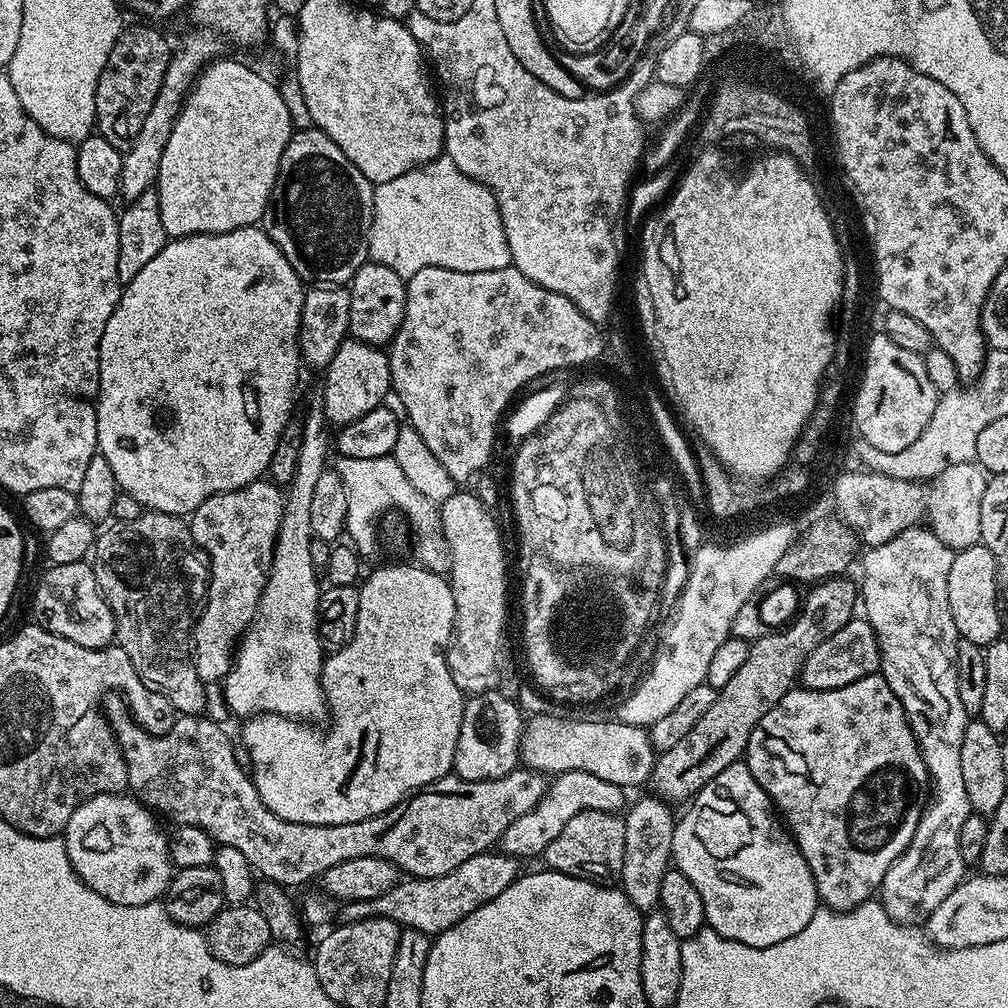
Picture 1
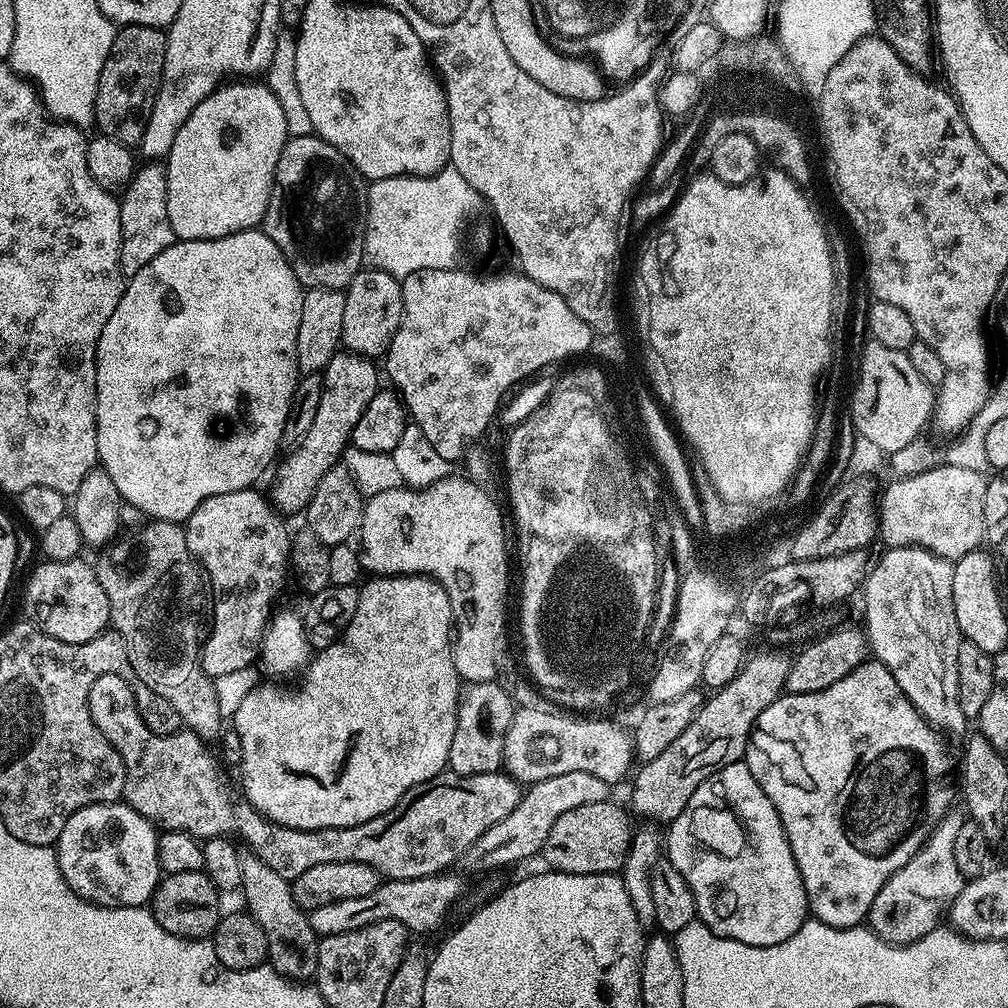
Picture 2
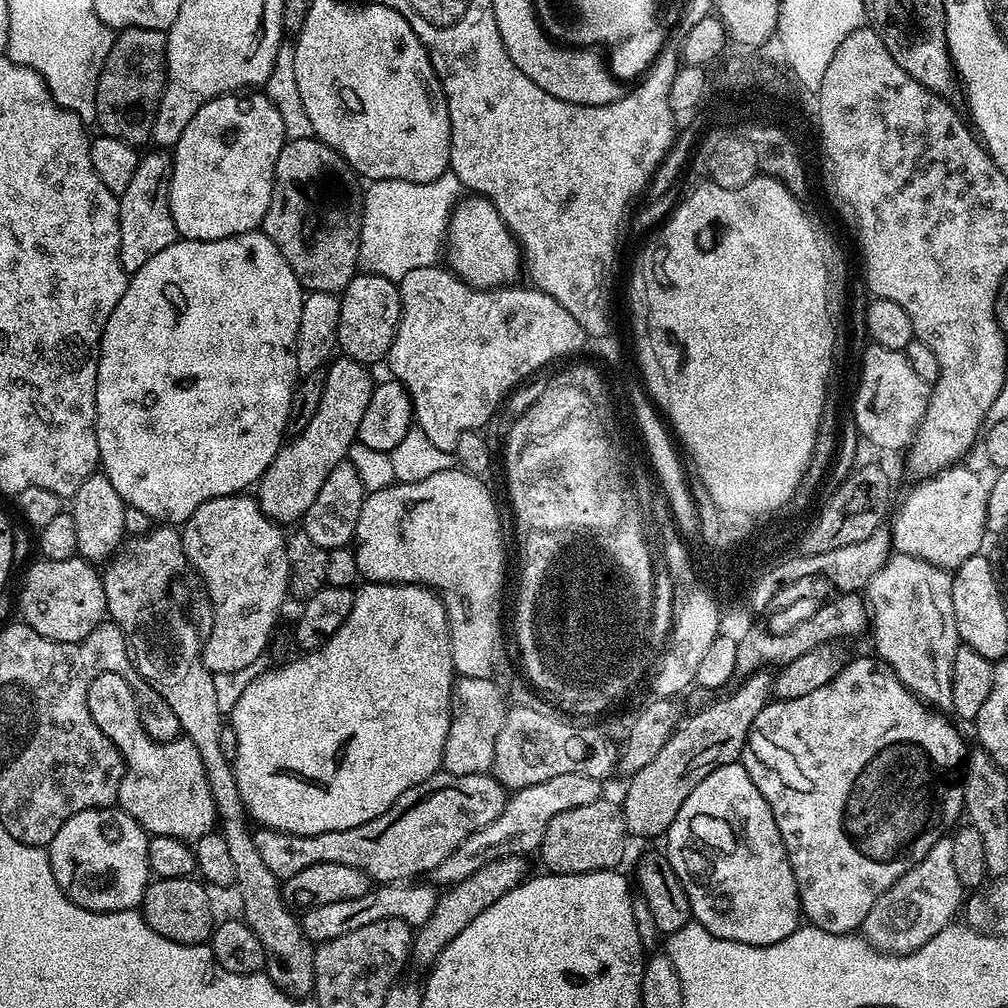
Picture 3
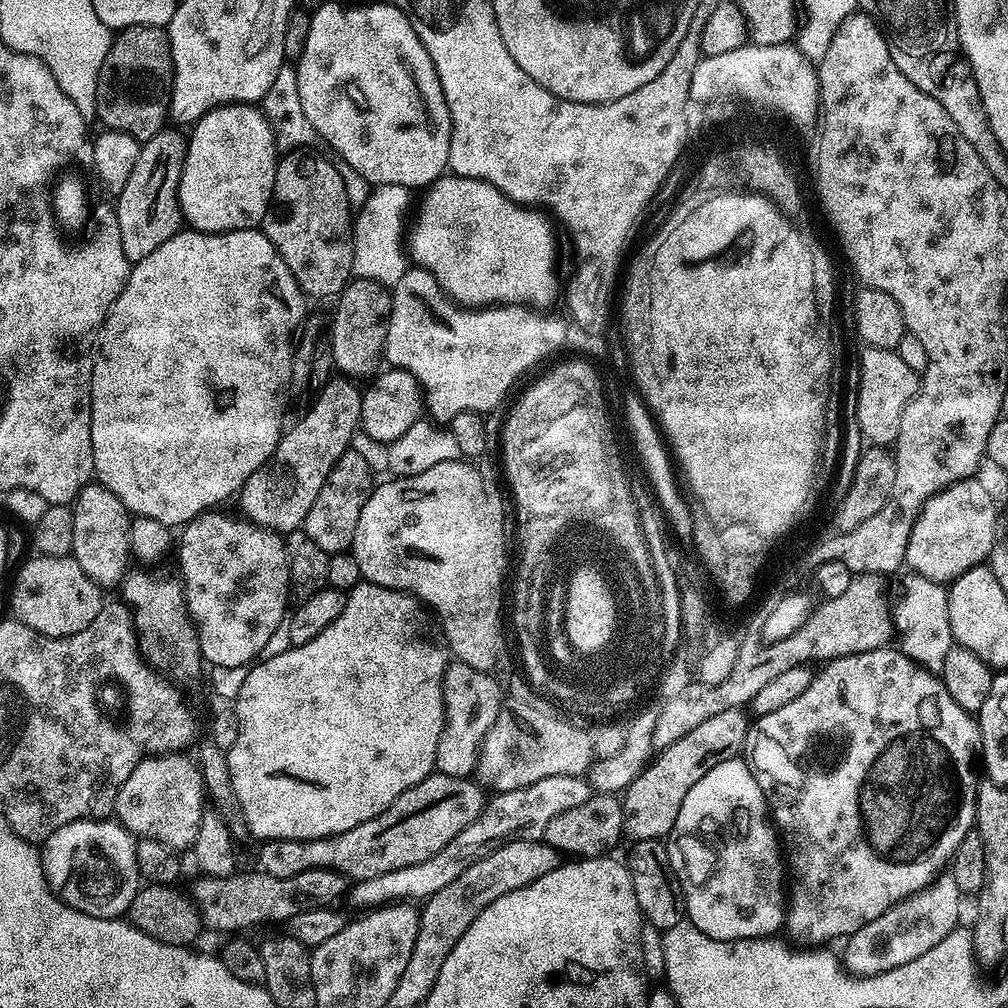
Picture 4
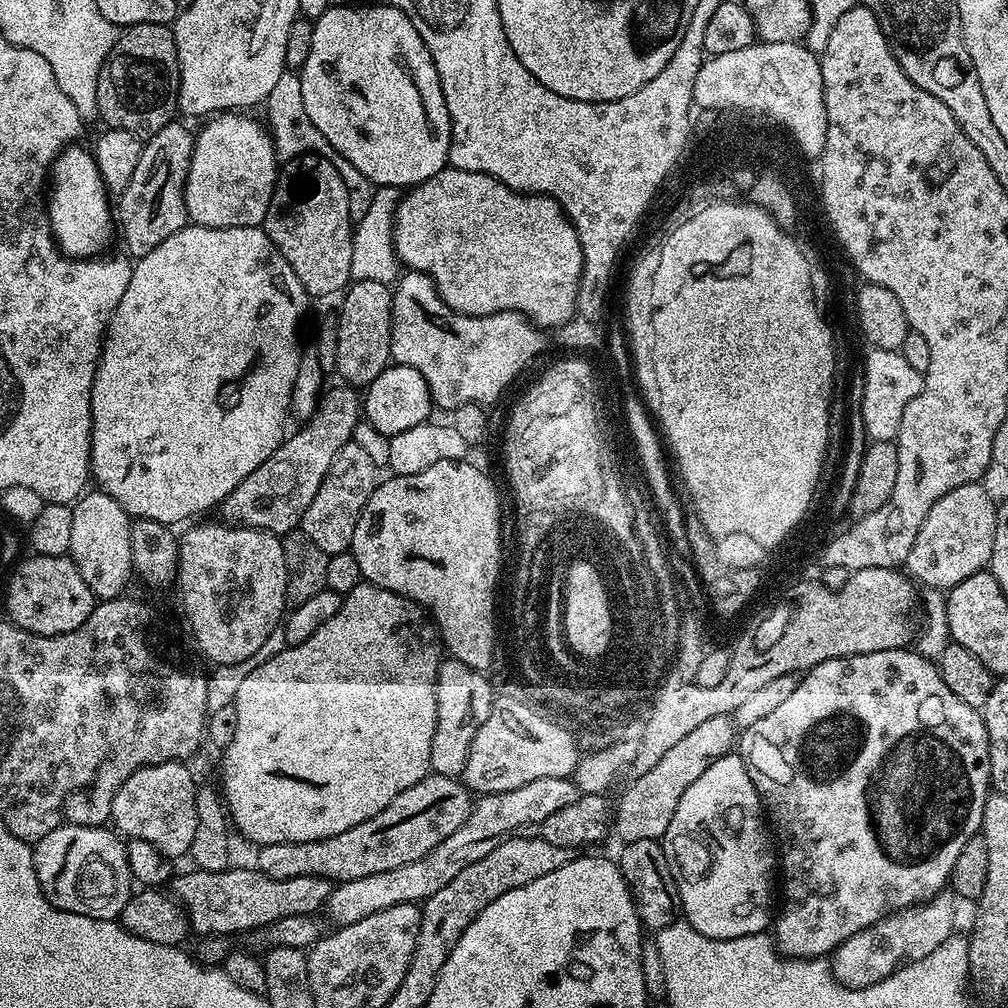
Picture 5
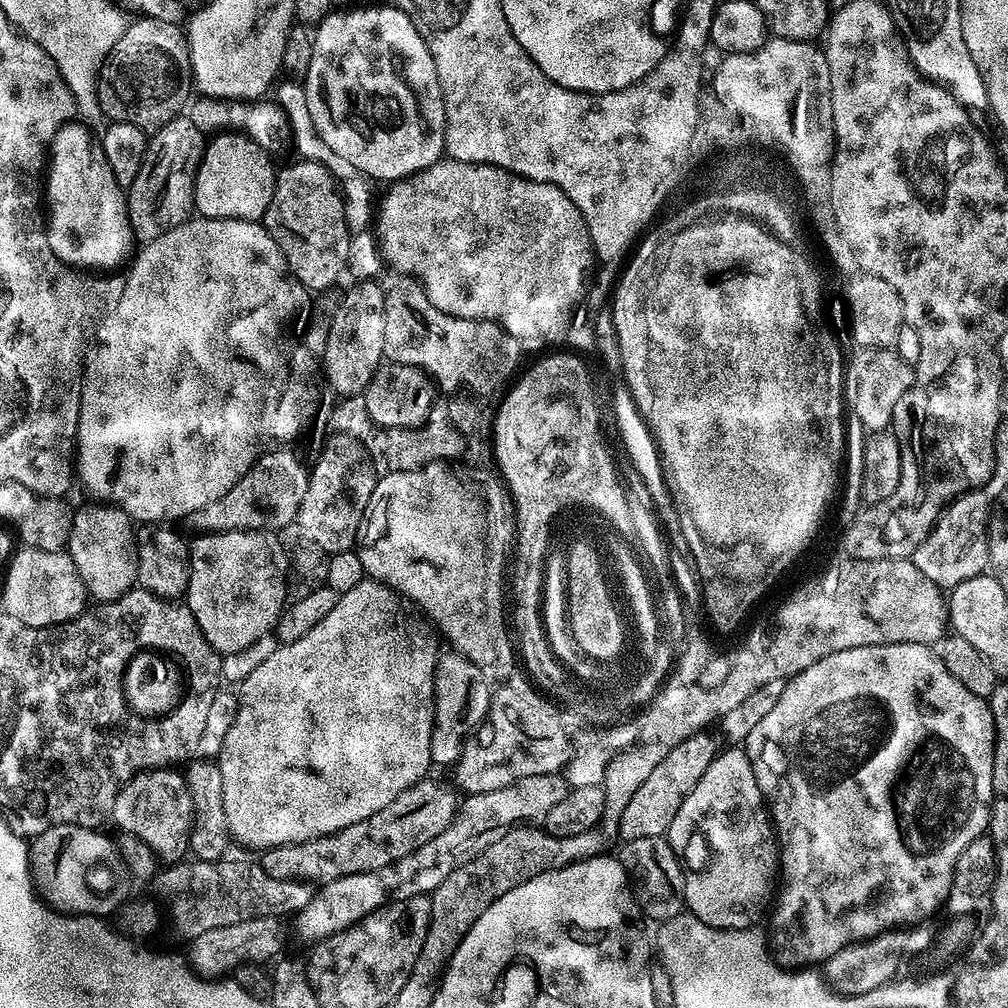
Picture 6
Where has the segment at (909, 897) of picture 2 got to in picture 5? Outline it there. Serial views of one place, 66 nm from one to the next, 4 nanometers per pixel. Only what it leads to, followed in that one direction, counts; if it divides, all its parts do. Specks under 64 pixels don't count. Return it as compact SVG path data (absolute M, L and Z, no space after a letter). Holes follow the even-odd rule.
M951 891L937 892L931 900L922 904L913 904L911 908L902 908L878 921L874 926L846 938L831 953L830 967L832 977L846 988L865 988L891 972L896 971L905 962L926 958L942 942L949 940L956 924L956 904Z

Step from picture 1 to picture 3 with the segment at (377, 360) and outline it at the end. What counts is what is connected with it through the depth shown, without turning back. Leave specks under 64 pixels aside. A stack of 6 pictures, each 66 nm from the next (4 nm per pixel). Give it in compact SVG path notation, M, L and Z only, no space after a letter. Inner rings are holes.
M341 355L327 365L325 389L318 404L317 413L310 419L310 424L301 433L293 435L281 447L280 452L270 462L254 488L254 499L260 509L270 519L281 526L289 526L303 521L305 514L314 506L322 482L334 470L334 466L345 463L348 451L357 443L358 426L362 414L366 414L366 405L370 403L374 379L365 365L348 356Z

